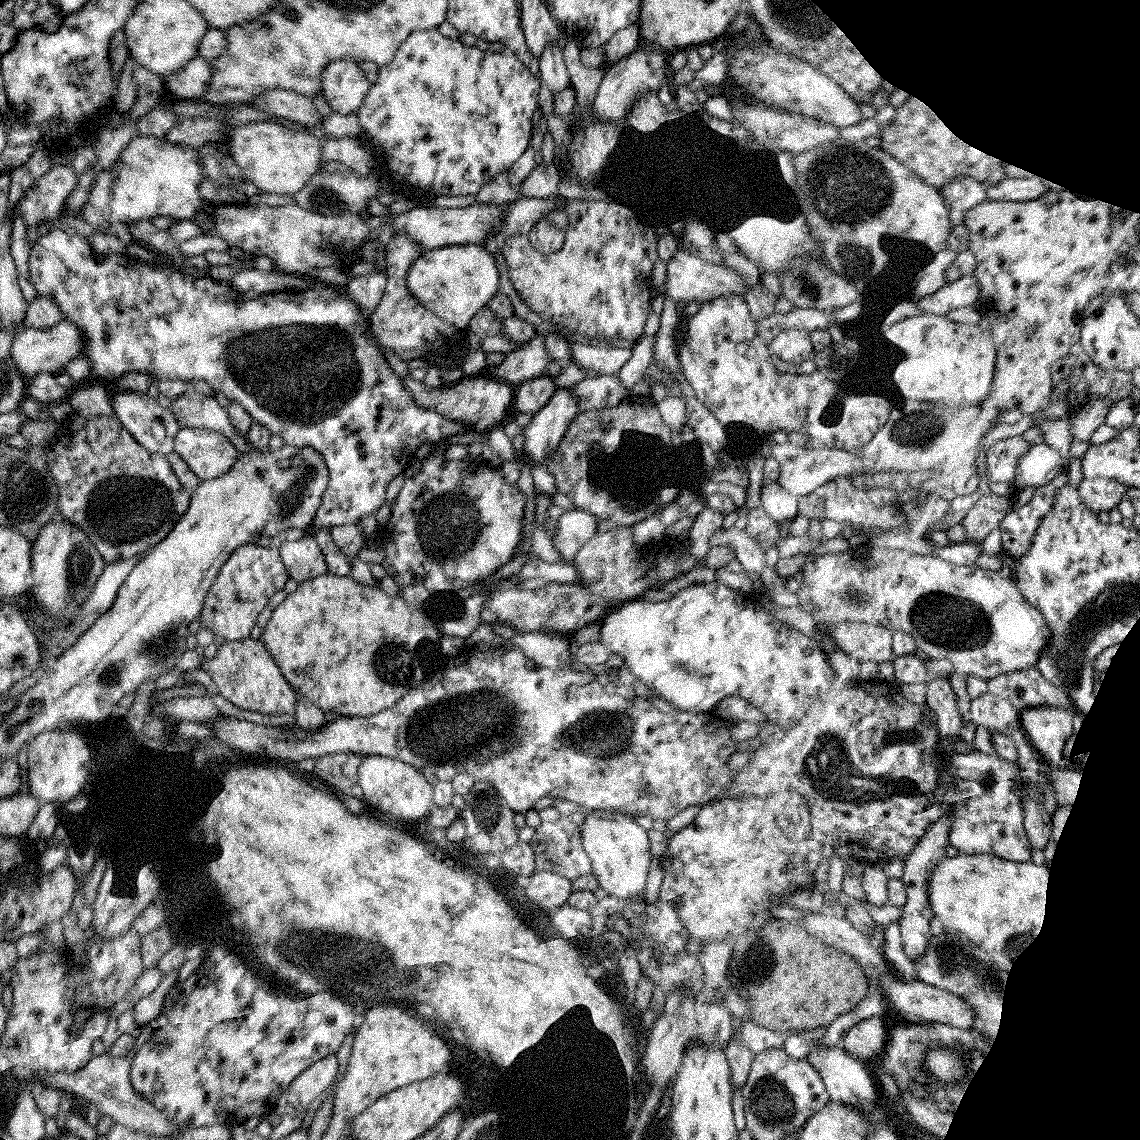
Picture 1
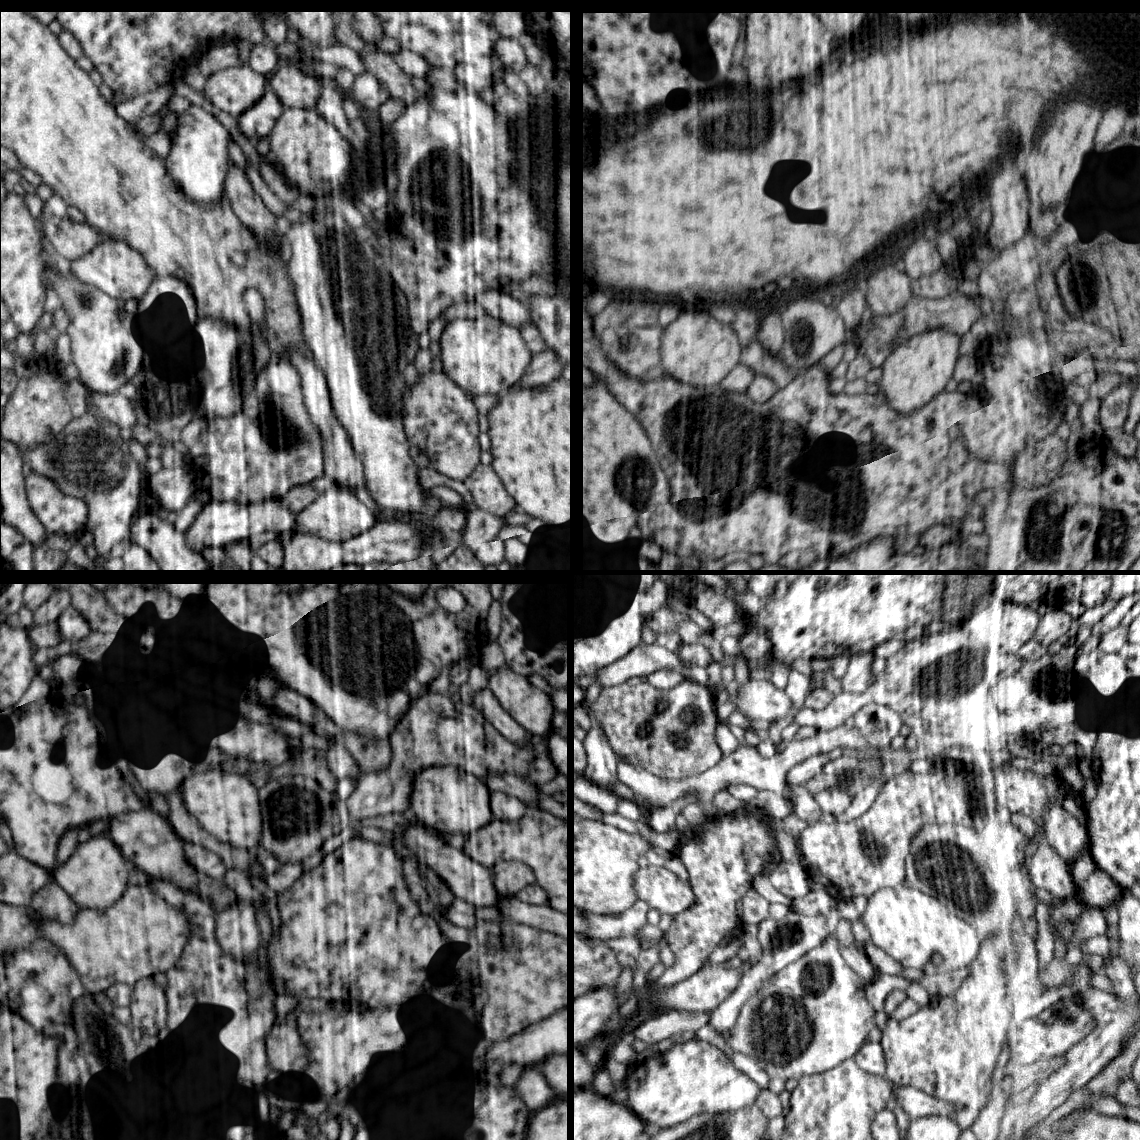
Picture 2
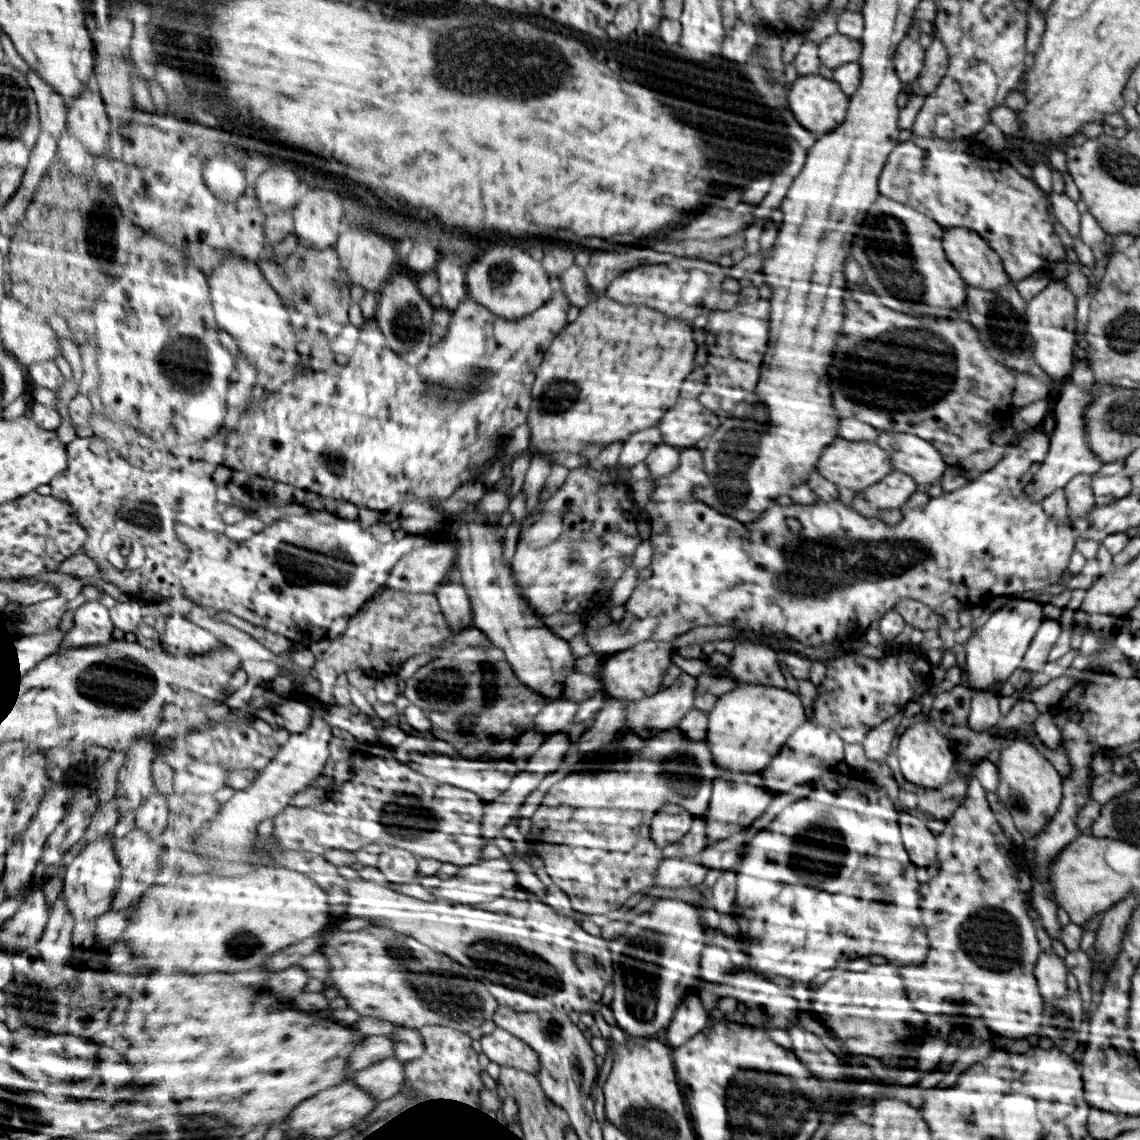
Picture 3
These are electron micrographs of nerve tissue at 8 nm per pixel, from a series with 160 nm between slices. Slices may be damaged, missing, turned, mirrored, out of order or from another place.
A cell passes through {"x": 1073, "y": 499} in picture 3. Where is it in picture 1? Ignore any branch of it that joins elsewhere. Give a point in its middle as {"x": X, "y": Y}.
{"x": 11, "y": 302}

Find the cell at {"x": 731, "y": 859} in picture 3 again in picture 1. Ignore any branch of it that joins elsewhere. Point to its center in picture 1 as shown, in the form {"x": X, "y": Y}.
{"x": 497, "y": 189}

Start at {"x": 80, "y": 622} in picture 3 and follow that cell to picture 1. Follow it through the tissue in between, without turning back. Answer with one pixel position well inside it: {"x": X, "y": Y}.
{"x": 940, "y": 697}

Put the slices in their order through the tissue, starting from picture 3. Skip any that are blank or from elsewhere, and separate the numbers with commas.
3, 1, 2

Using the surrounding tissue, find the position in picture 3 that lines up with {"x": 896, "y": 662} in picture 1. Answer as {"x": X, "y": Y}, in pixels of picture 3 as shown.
{"x": 143, "y": 626}

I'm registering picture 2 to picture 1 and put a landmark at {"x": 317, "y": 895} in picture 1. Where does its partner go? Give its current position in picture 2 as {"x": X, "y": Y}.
{"x": 674, "y": 190}

